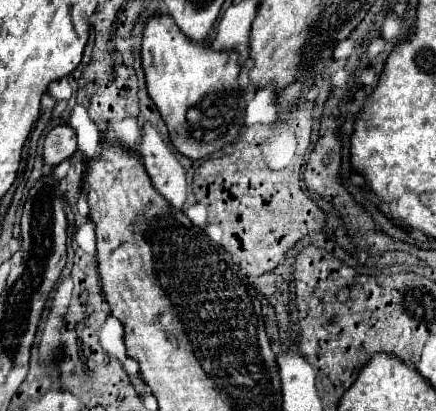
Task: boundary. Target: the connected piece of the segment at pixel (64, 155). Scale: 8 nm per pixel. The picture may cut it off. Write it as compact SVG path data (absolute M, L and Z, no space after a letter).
M68 123L50 129L44 141L44 161L46 165L58 165L60 161L72 157L76 151L76 133Z

